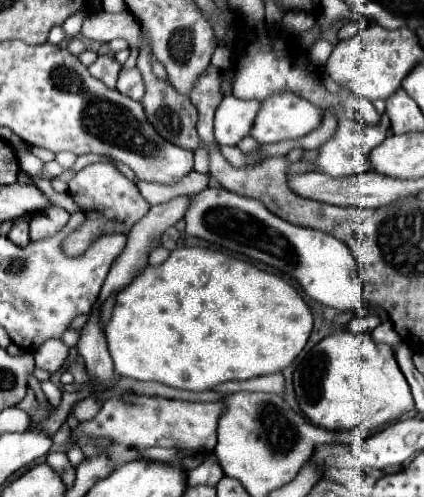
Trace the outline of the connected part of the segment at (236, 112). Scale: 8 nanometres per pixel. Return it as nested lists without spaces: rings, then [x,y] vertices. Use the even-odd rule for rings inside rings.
[[[226,95],[216,109],[214,135],[218,145],[236,145],[246,137],[258,115],[258,105],[262,101],[242,101],[234,95]]]

